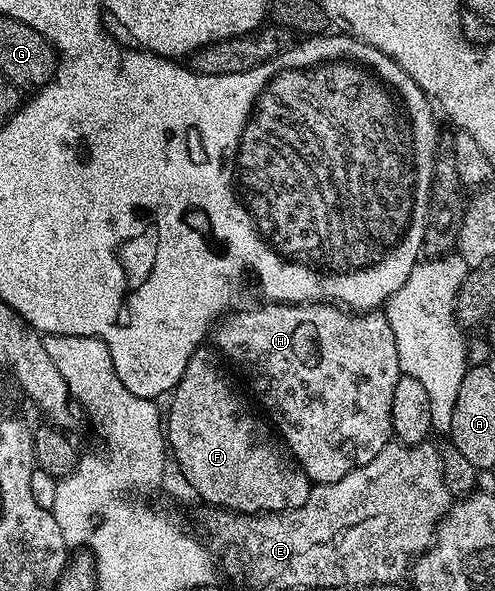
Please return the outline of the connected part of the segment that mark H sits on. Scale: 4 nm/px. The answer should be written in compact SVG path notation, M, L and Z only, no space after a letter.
M262 303L259 309L238 312L223 316L215 324L213 344L227 362L230 360L250 380L251 391L266 408L269 424L311 483L336 483L391 444L393 396L403 372L385 312L347 311L333 303Z

